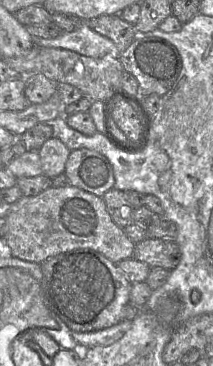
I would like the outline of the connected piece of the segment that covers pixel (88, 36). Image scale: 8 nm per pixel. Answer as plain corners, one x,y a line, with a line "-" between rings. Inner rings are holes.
88,22
68,32
62,32
53,38
32,37
33,46
66,49
80,55
100,58
105,55
119,57
121,51
107,37
90,28

